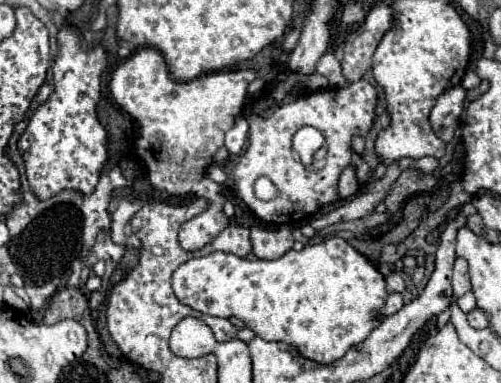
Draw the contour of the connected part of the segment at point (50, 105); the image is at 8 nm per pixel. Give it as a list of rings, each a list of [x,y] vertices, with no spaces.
[[[68,23],[60,27],[58,33],[58,57],[54,61],[54,93],[50,99],[34,113],[30,119],[24,135],[18,141],[18,149],[26,163],[26,177],[28,183],[38,199],[50,199],[62,189],[78,189],[84,195],[92,193],[100,179],[100,169],[104,167],[108,153],[106,153],[106,129],[100,125],[96,117],[96,105],[100,101],[100,73],[106,67],[106,53],[100,45],[88,47],[84,39],[78,35],[74,27]]]

